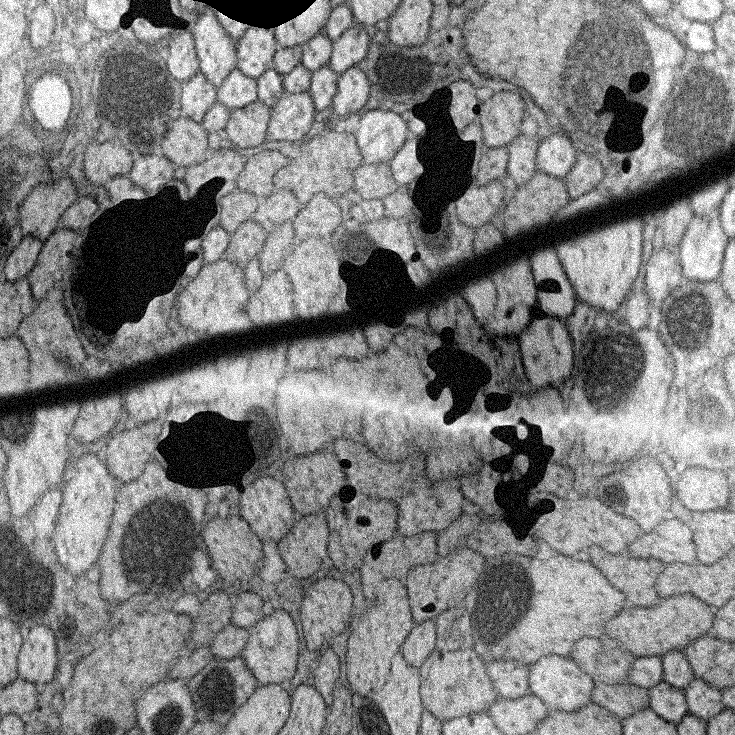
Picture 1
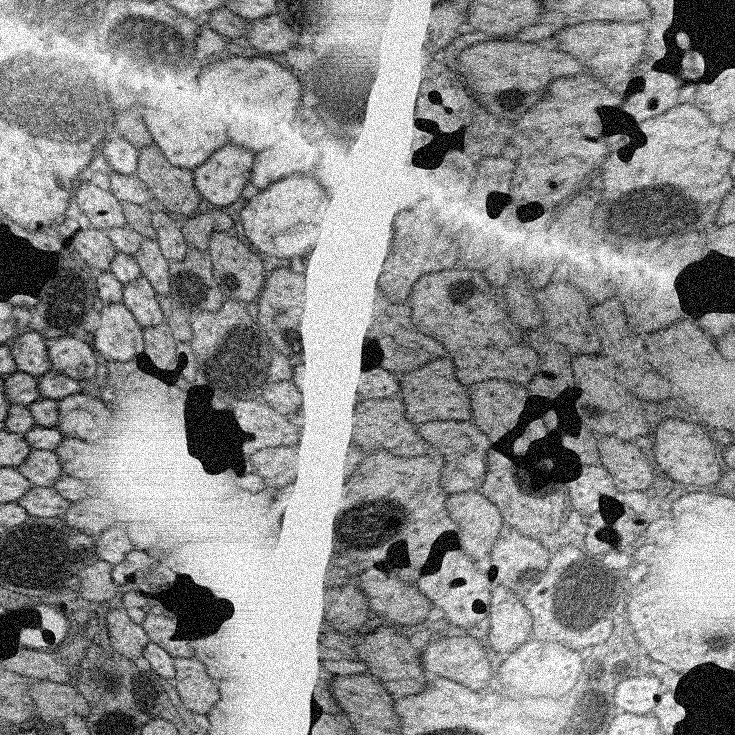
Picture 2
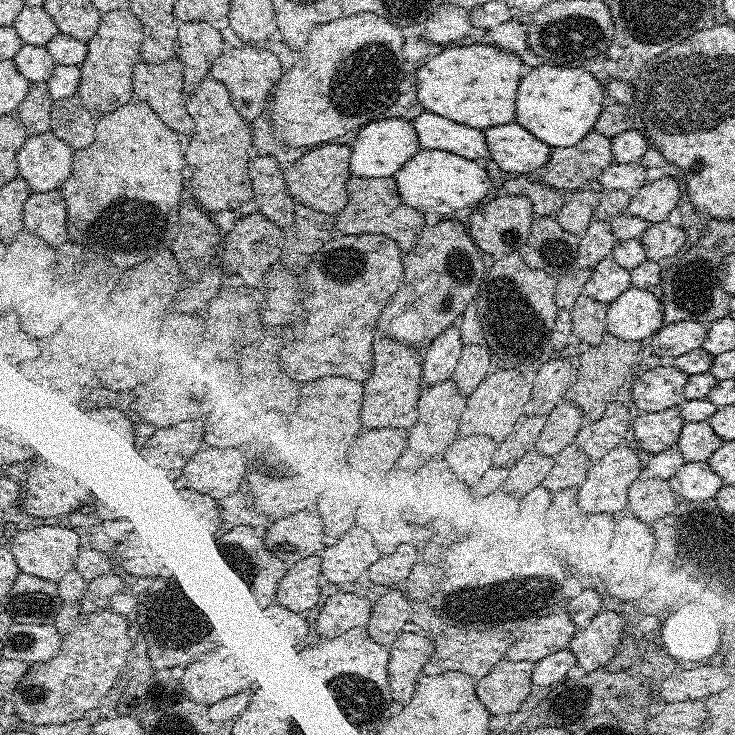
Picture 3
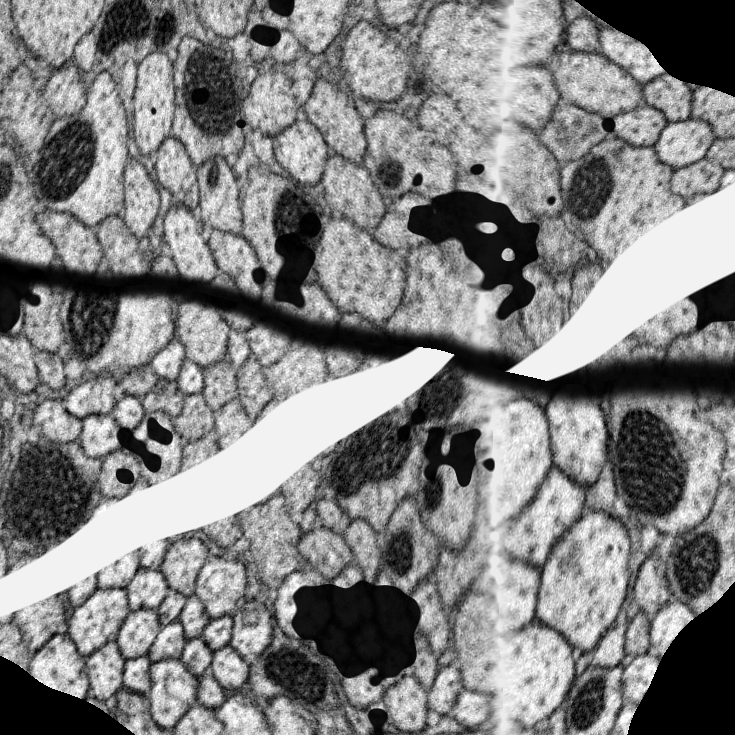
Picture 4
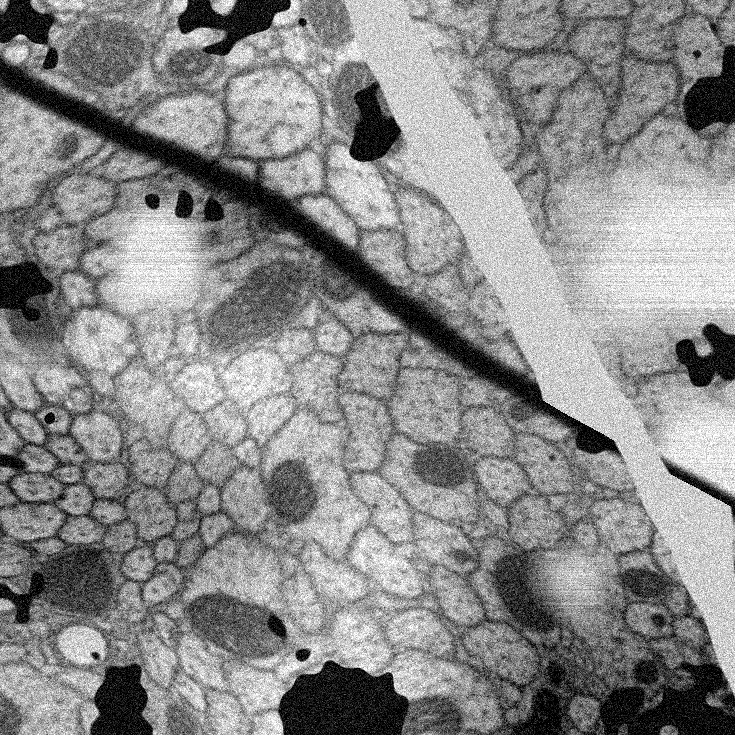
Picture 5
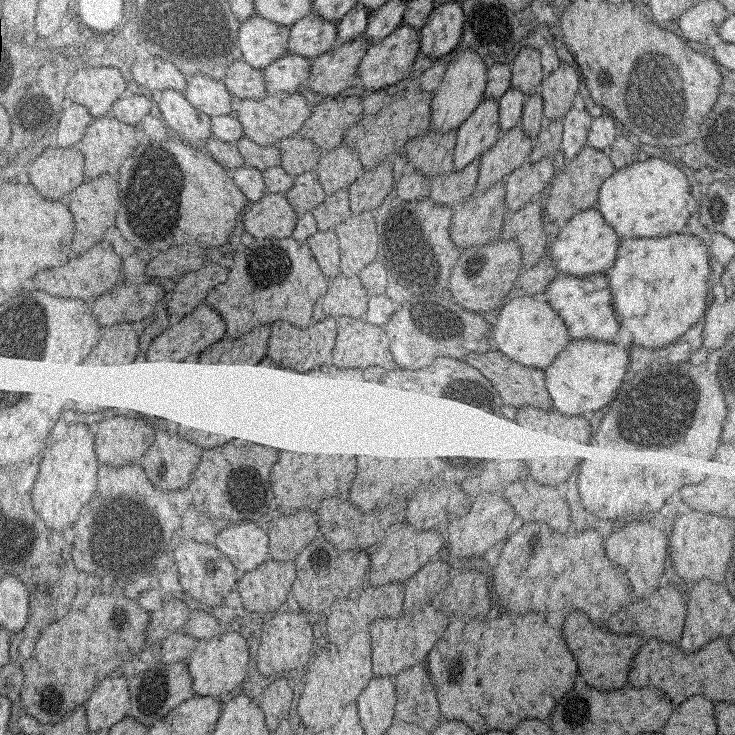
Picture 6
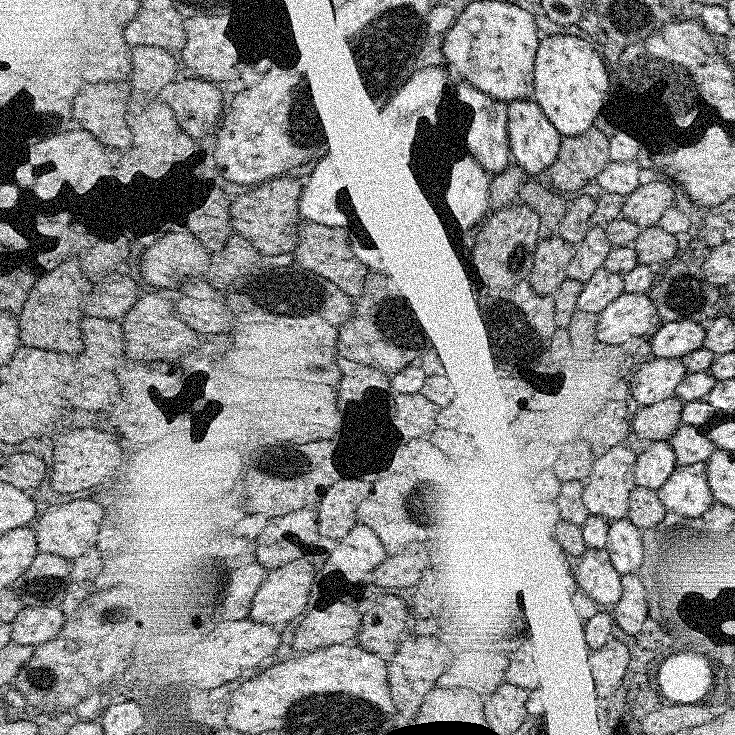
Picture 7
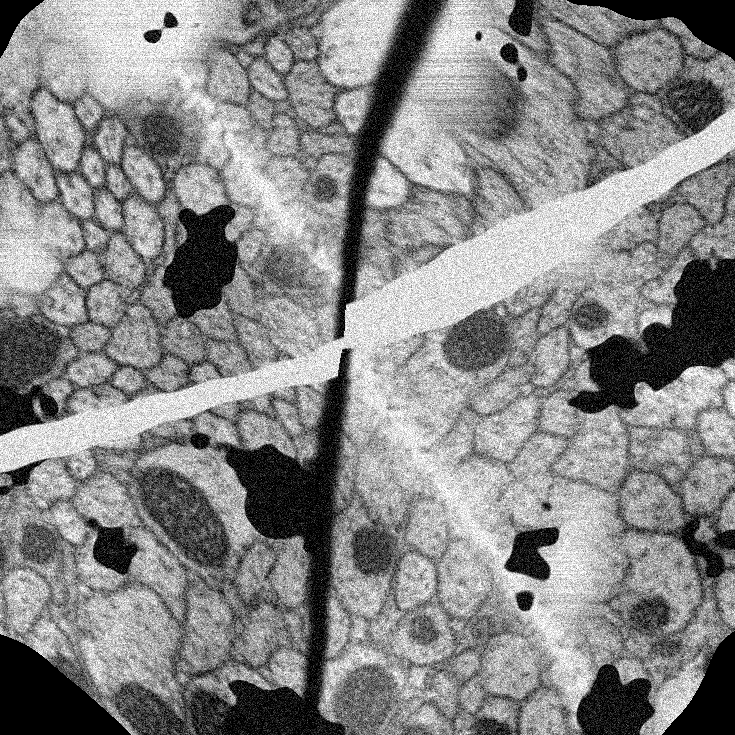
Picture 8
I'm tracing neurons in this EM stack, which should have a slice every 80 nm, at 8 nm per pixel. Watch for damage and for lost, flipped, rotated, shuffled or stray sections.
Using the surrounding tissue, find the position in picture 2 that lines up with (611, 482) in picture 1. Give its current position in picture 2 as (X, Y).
(493, 108)

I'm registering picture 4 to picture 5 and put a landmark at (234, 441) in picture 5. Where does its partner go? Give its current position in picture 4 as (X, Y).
(241, 371)

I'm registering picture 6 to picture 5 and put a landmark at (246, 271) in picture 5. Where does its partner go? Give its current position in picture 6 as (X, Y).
(434, 247)

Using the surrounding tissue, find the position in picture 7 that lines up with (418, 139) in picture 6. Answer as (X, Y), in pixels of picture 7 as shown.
(589, 349)

